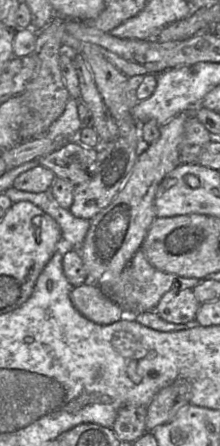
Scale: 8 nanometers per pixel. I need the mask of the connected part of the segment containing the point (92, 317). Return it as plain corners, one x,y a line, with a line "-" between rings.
96,283
74,286
70,292
73,306
90,321
109,325
126,317
124,310
109,299

